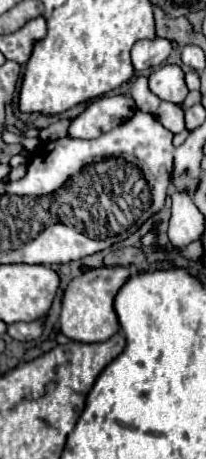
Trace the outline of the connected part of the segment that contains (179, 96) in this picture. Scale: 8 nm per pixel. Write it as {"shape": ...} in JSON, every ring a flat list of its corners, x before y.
{"shape":[[165,64,149,74,149,88,153,94,157,94,161,100,179,104,187,96,187,86,185,86,185,74,181,66,177,64]]}

